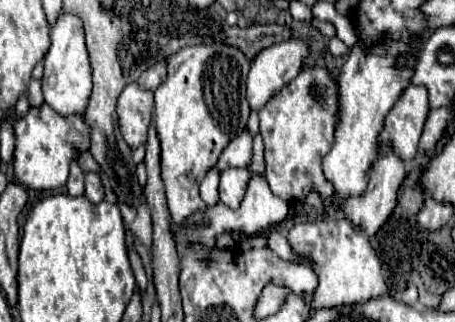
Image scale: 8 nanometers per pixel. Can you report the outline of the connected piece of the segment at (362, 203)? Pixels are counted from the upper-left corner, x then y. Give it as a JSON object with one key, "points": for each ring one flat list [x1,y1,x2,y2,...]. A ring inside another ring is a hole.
{"points":[[385,153,381,155,373,169,369,171,369,183,363,195,359,197,349,197,349,201,343,203,343,213,345,217,351,221,353,227,361,229,365,235,375,235,379,231,379,227,385,223,385,219,389,217,389,213,395,209,397,205,397,189,405,179,405,163,395,155,395,153]]}

